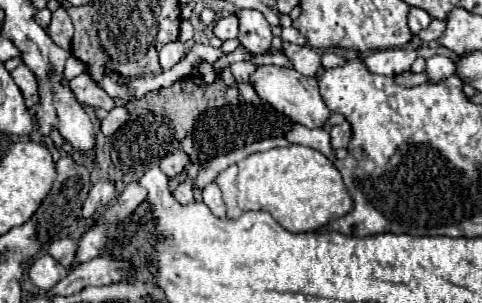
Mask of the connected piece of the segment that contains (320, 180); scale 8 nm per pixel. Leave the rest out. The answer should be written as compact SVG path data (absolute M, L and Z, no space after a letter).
M304 145L252 153L240 161L240 168L234 164L222 171L216 183L224 195L230 219L238 219L246 211L268 211L292 233L322 229L352 211L352 197L344 187L340 171L320 151Z

